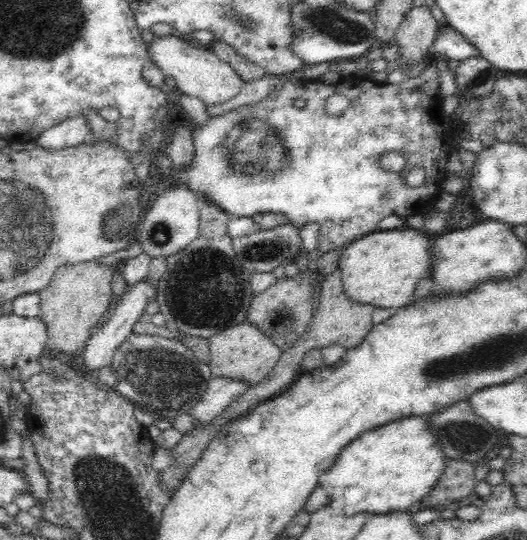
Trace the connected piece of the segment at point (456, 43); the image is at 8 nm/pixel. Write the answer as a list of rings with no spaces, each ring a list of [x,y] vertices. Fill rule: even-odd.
[[[450,30],[436,35],[434,57],[444,57],[452,64],[480,55],[481,52],[461,32]]]

